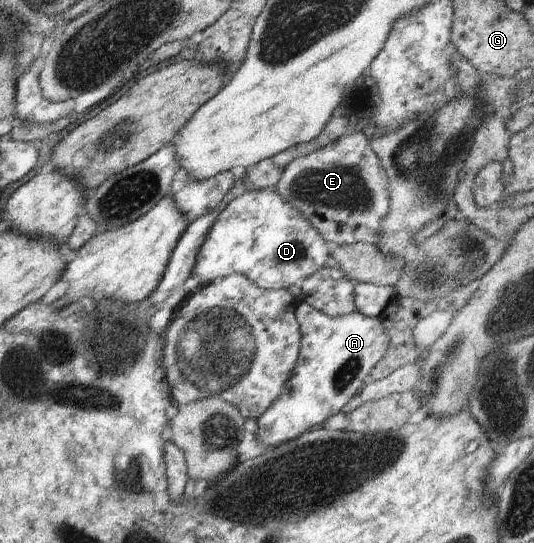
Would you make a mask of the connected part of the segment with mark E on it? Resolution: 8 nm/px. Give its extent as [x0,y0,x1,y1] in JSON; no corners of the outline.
[276,132,389,245]

